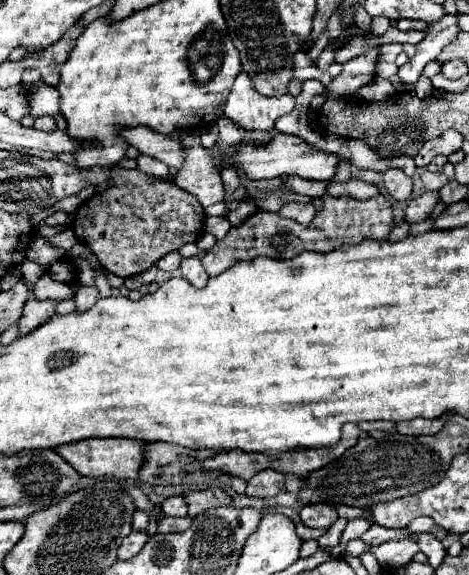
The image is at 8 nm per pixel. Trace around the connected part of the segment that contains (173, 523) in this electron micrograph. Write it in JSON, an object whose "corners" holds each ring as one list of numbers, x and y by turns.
{"corners":[[162,516,158,520,158,526,156,526,156,532,184,532,188,526,190,526,190,518,184,516,184,518,170,518,170,516]]}

